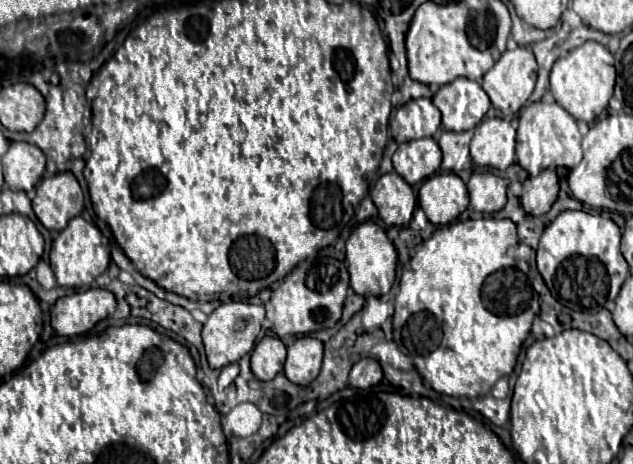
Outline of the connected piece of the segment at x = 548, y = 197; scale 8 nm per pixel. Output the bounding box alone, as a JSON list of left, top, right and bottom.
[521,169,559,215]

